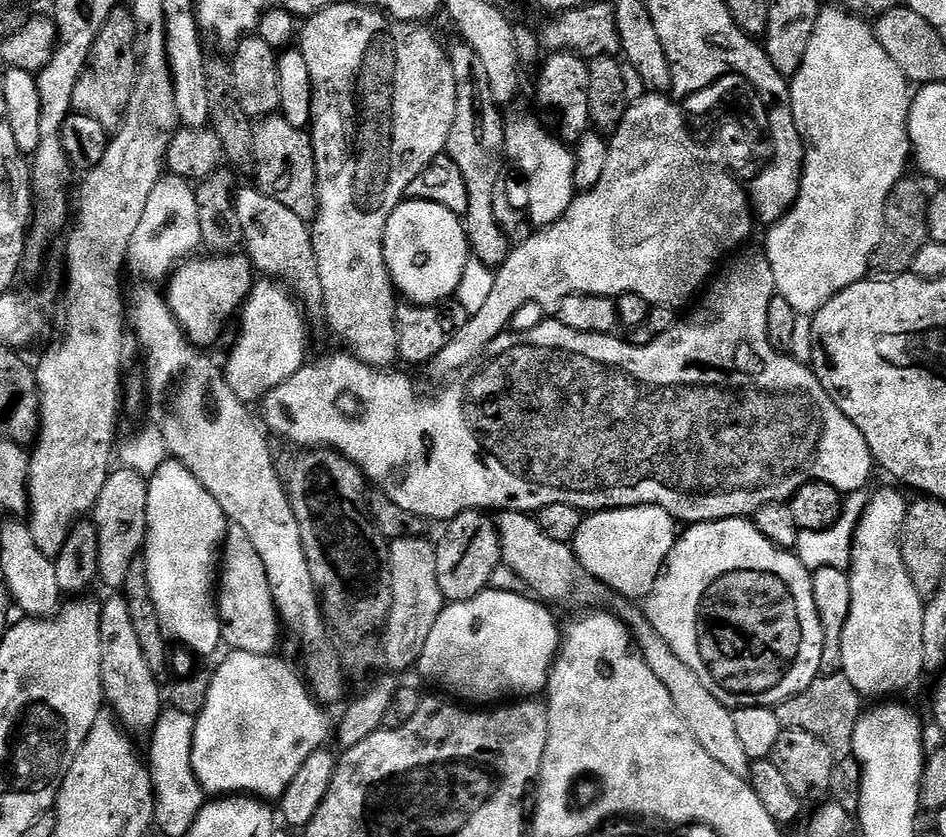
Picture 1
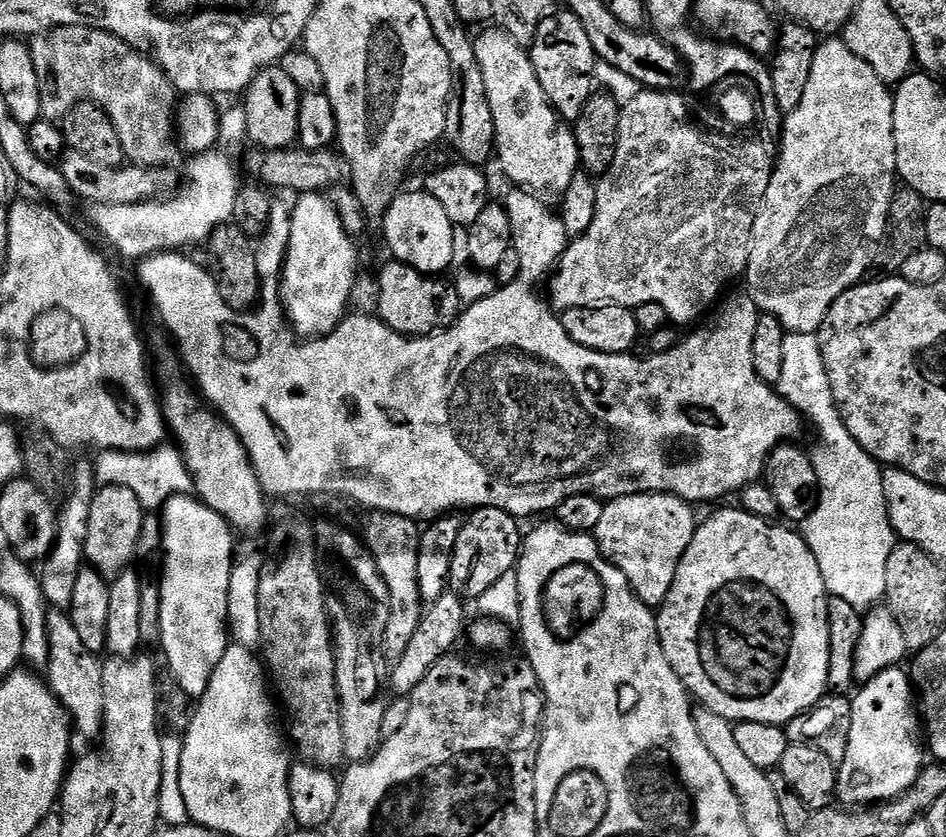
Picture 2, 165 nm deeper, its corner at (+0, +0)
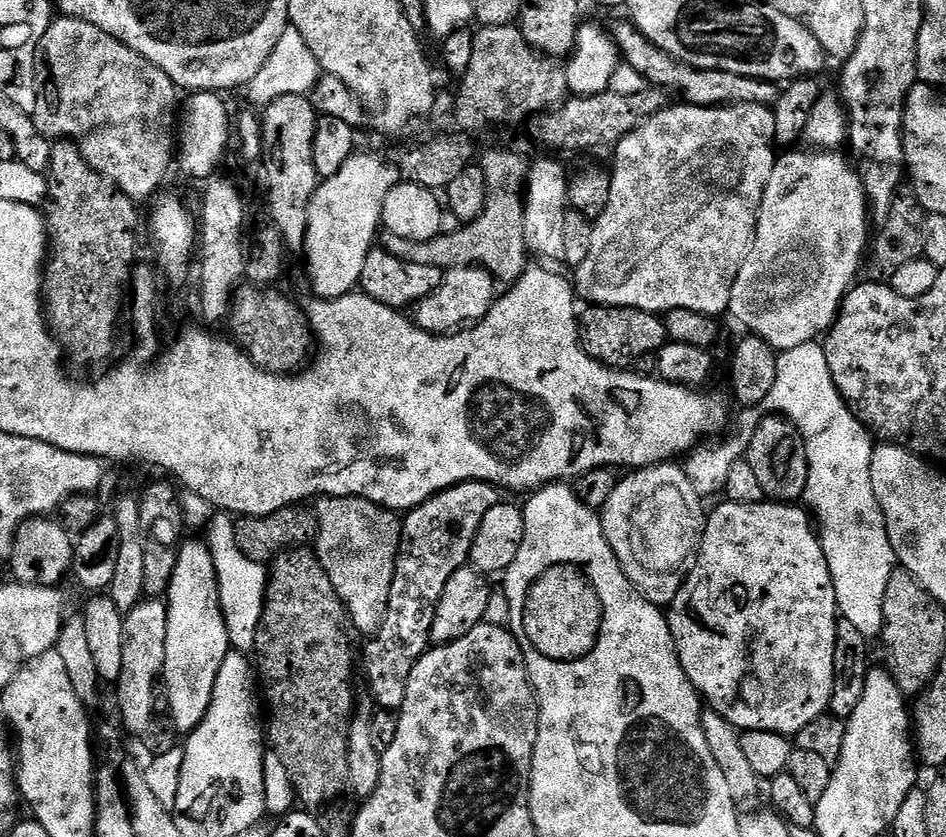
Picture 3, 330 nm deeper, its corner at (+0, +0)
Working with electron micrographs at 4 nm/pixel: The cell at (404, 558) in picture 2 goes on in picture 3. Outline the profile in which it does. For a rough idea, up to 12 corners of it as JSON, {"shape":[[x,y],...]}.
{"shape":[[357,496],[315,504],[315,554],[351,627],[382,626],[401,517]]}

